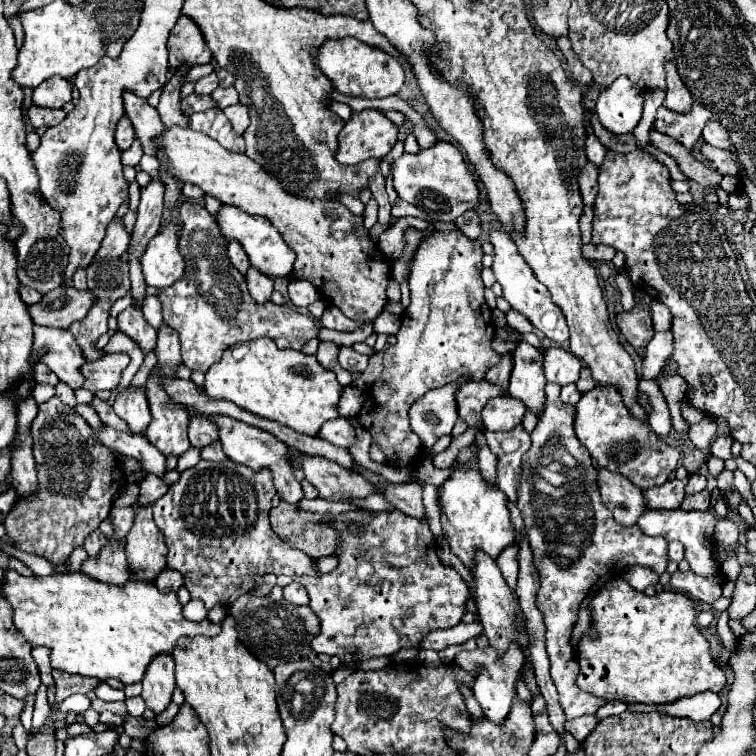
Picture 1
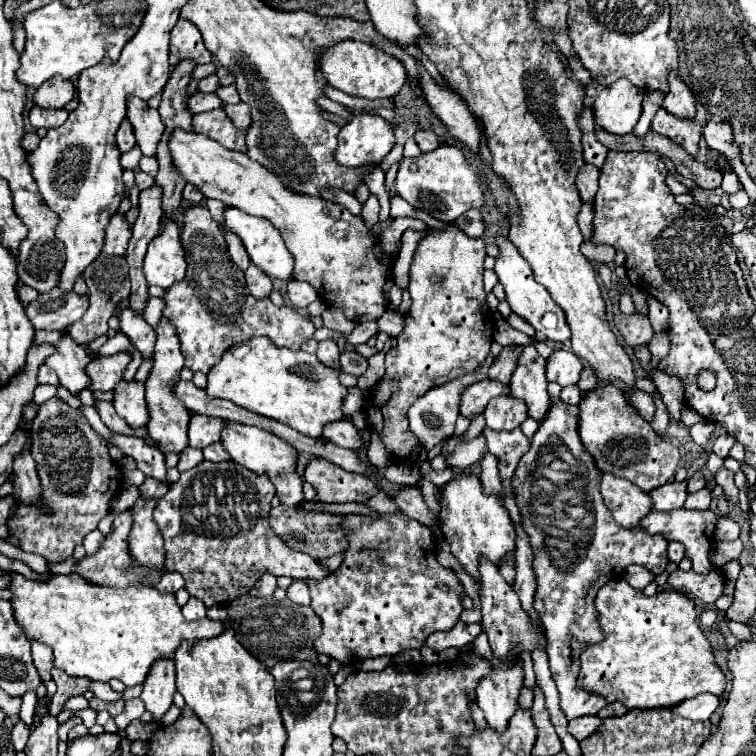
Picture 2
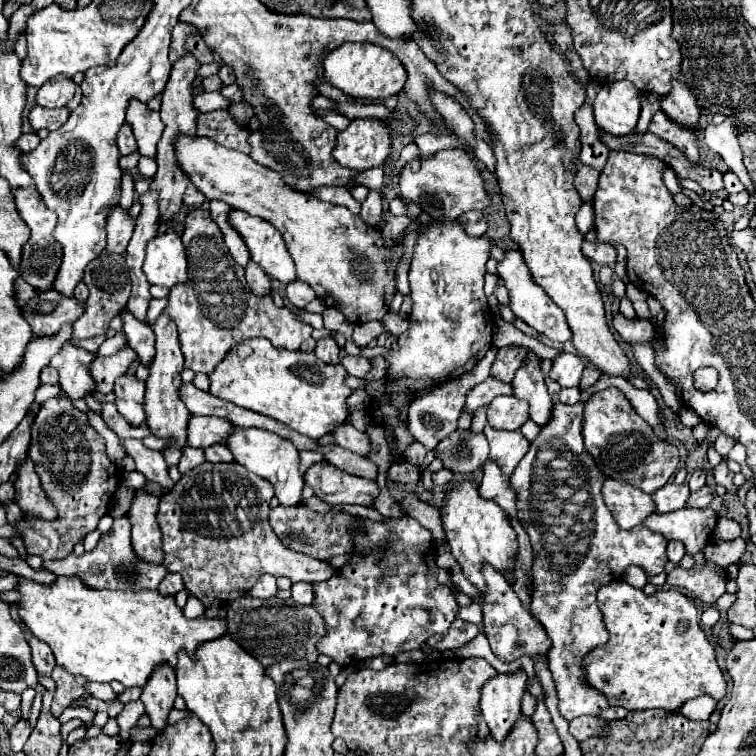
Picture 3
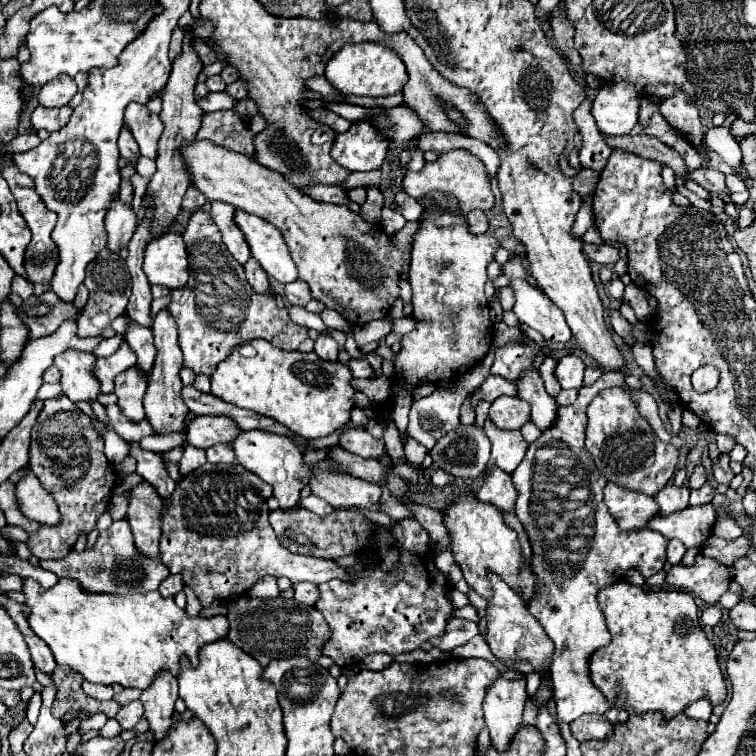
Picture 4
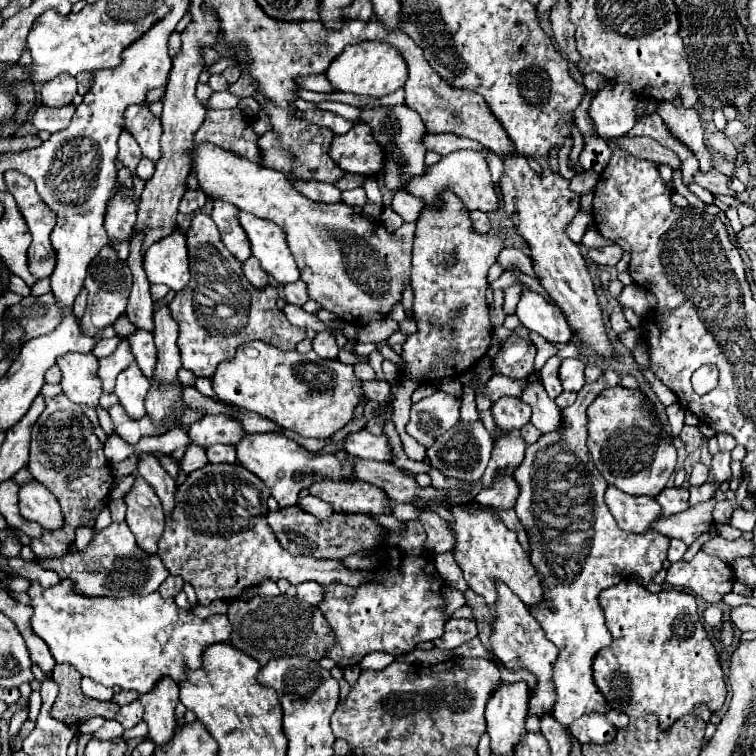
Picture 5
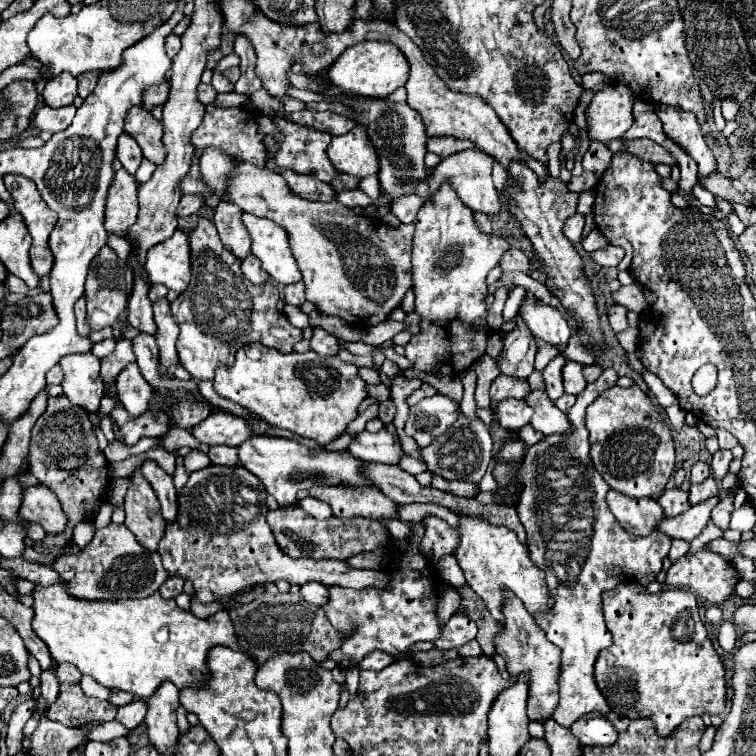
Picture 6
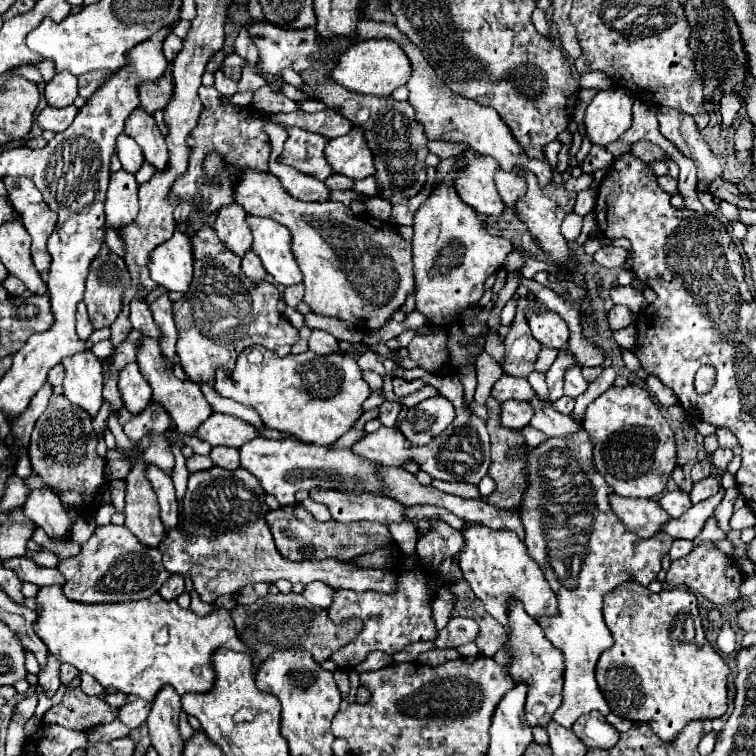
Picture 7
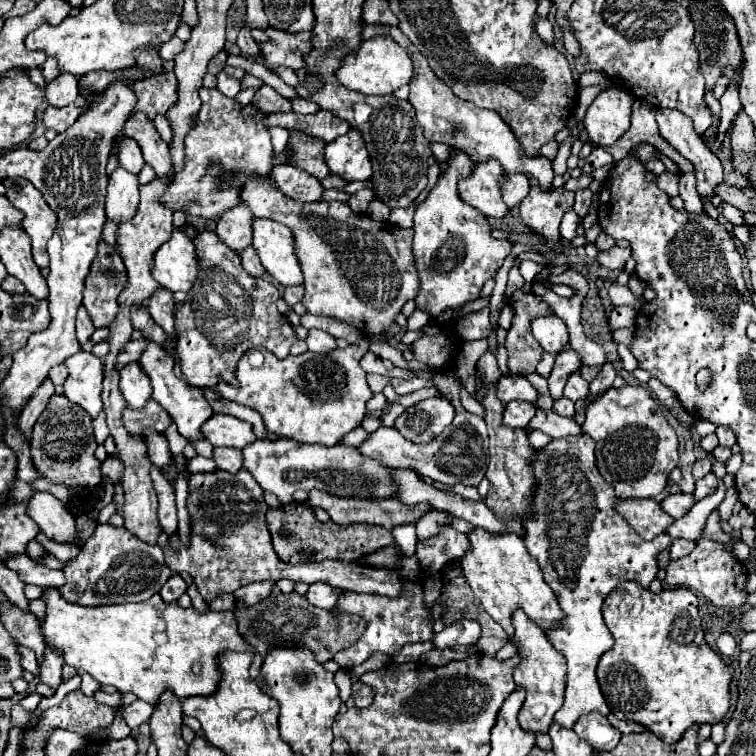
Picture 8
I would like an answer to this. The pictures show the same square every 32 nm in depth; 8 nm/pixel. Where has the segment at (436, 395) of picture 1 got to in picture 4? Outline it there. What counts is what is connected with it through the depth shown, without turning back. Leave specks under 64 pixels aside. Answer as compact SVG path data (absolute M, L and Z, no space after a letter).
M488 352L484 356L484 360L472 368L472 372L464 374L452 388L436 388L430 396L424 396L420 400L414 400L412 402L412 408L410 408L410 422L408 422L408 436L412 436L414 440L418 440L420 444L424 444L428 450L434 448L436 440L444 434L448 434L452 428L456 428L456 424L460 422L460 408L464 404L464 400L468 398L470 392L474 392L490 374L490 366L492 366L492 360L494 360L494 352Z

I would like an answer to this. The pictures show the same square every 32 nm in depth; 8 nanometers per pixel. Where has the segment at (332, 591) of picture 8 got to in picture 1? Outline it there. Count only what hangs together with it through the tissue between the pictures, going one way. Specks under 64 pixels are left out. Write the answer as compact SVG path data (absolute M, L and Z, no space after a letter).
M292 582L292 584L288 584L288 586L284 588L284 600L290 602L290 604L300 604L300 606L304 606L304 604L308 604L308 594L304 592L304 586Z

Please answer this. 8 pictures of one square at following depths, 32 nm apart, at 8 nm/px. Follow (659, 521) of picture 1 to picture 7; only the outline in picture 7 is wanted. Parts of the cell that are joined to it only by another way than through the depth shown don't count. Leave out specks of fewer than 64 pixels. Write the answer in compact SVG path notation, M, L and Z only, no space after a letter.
M718 492L716 496L710 496L698 504L694 504L688 512L684 512L684 516L680 518L672 518L668 520L668 524L664 524L662 532L670 534L672 538L684 538L684 540L694 540L700 530L704 528L706 520L712 516L714 508L720 504L722 500L722 492Z

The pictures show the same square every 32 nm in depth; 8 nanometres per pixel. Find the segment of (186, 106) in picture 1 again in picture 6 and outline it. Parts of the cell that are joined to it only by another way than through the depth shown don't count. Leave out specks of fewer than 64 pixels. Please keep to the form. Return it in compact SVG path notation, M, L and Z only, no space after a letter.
M226 92L226 94L218 94L216 96L216 104L220 104L220 108L232 108L232 106L240 106L248 96L242 94L234 94L234 92Z

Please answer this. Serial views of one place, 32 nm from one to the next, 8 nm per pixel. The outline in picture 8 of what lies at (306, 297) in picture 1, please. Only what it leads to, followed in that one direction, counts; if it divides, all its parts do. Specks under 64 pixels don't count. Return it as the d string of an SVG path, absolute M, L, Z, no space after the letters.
M300 284L300 286L288 286L288 288L284 290L284 300L286 300L288 306L298 304L298 302L302 300L302 296L304 296L304 286L302 286L302 284Z

